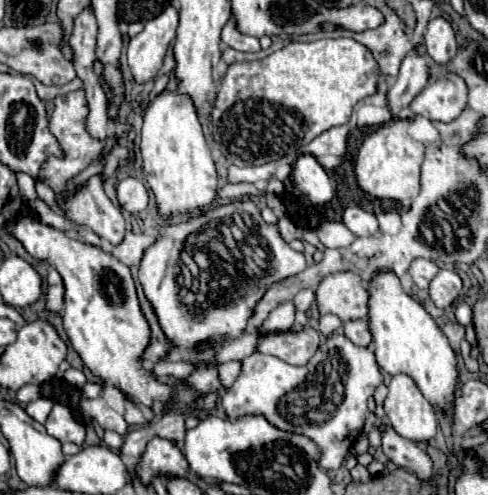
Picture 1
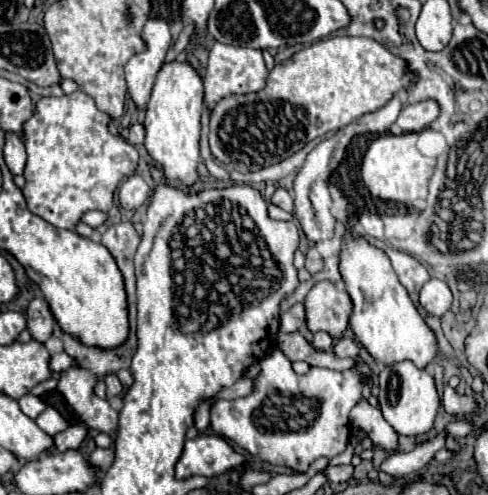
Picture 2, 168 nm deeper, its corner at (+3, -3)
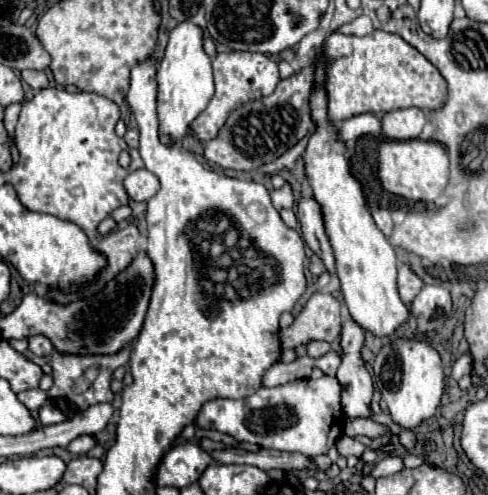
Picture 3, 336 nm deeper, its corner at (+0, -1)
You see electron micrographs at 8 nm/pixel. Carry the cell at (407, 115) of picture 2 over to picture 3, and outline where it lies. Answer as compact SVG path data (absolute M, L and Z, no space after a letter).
M416 107L390 111L382 117L382 129L388 139L416 139L426 125L426 113Z

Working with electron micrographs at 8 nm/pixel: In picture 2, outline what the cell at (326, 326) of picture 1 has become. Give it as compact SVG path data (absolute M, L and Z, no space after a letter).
M315 333L311 345L313 345L317 351L331 351L333 339L331 339L327 333Z

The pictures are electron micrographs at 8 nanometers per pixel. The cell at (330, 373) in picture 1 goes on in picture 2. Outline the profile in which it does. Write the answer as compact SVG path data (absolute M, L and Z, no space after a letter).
M275 349L261 361L253 395L233 401L213 401L211 429L265 463L305 473L315 459L331 459L345 449L351 435L349 411L361 399L361 375L371 375L361 359L355 369L343 373L311 367L307 375L297 375L291 361Z

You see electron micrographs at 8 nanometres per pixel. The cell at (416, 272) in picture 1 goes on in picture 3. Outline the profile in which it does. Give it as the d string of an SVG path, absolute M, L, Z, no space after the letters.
M400 263L398 267L398 291L400 297L404 299L406 305L410 305L416 297L416 293L420 293L420 289L424 287L424 281L412 271L412 267L408 263Z

